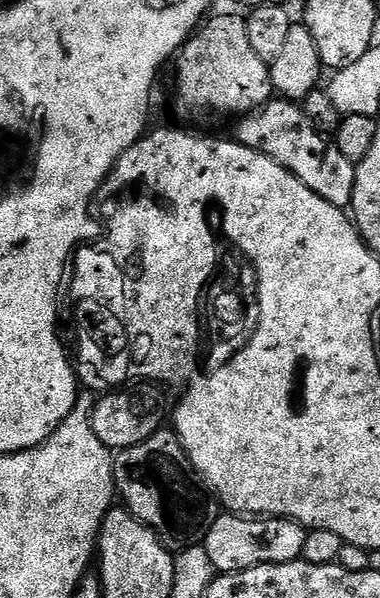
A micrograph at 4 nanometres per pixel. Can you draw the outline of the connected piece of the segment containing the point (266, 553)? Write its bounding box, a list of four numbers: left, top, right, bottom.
[202,514,308,573]

